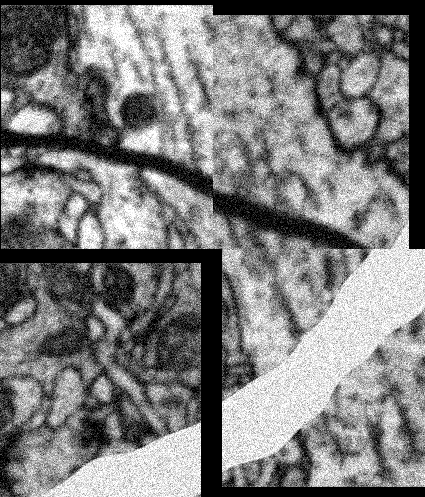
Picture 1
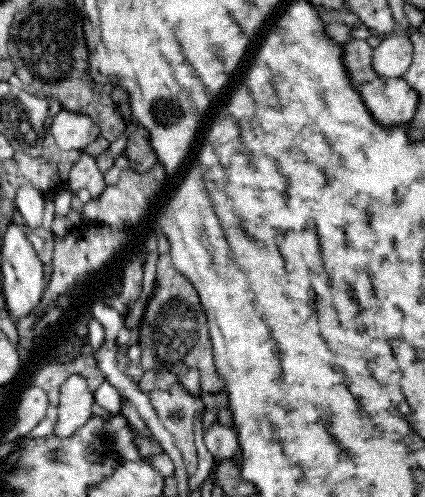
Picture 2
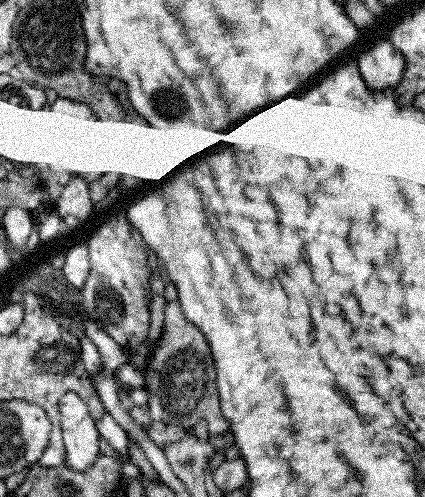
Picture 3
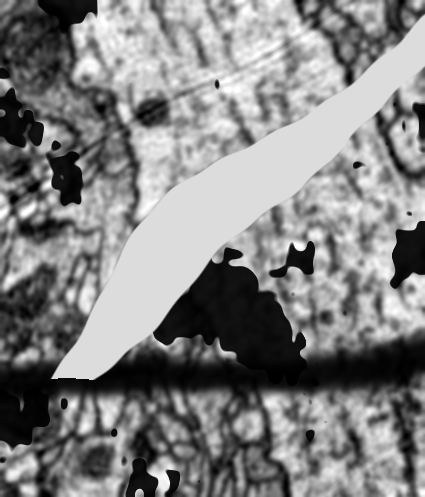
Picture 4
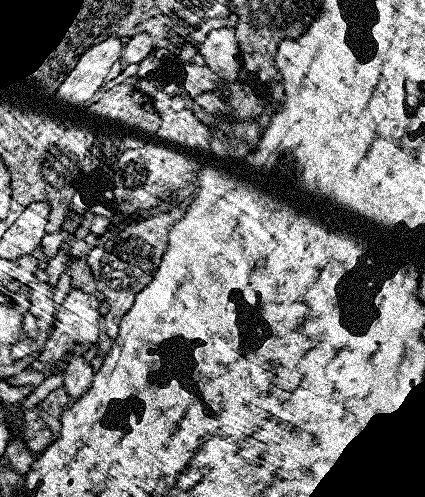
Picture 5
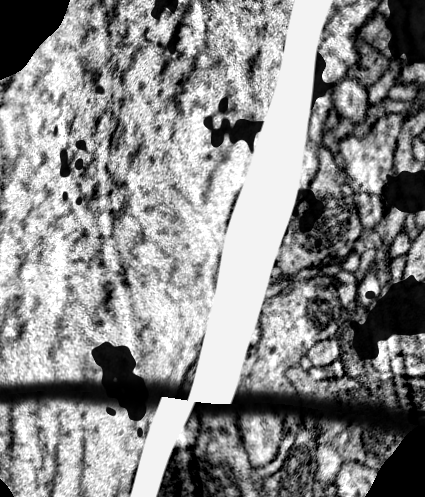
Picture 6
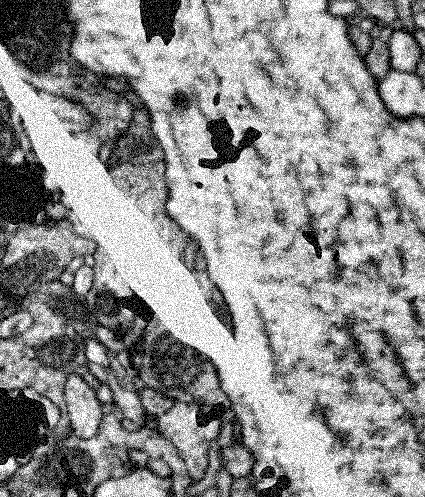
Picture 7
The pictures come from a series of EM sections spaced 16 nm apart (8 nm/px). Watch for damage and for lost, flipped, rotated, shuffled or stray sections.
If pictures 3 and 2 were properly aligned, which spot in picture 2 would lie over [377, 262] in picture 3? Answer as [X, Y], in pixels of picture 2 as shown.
[399, 237]

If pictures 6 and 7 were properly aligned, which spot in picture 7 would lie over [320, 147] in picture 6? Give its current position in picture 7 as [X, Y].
[230, 405]

